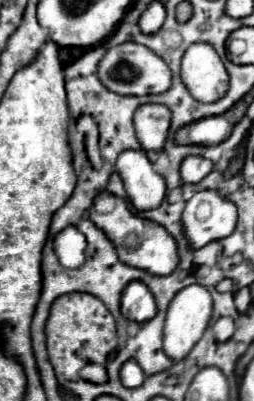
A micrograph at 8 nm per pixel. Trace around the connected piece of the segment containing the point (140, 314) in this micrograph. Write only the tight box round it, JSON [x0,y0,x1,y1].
[122,282,156,324]

